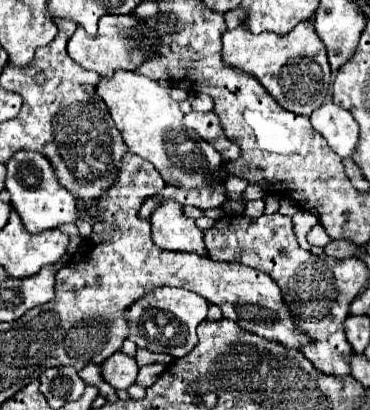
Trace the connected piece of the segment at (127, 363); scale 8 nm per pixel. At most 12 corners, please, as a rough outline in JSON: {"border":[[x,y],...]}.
{"border":[[112,354],[102,364],[102,378],[126,390],[138,376],[136,358]]}

